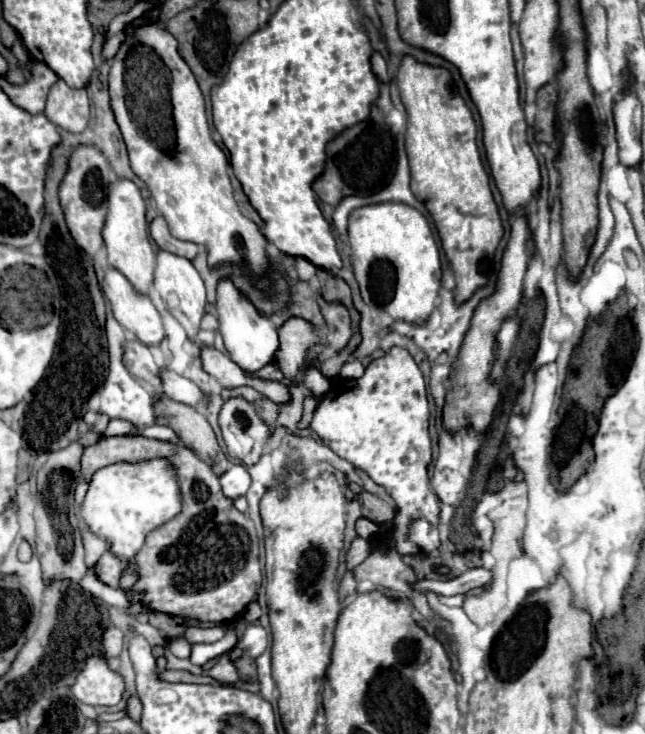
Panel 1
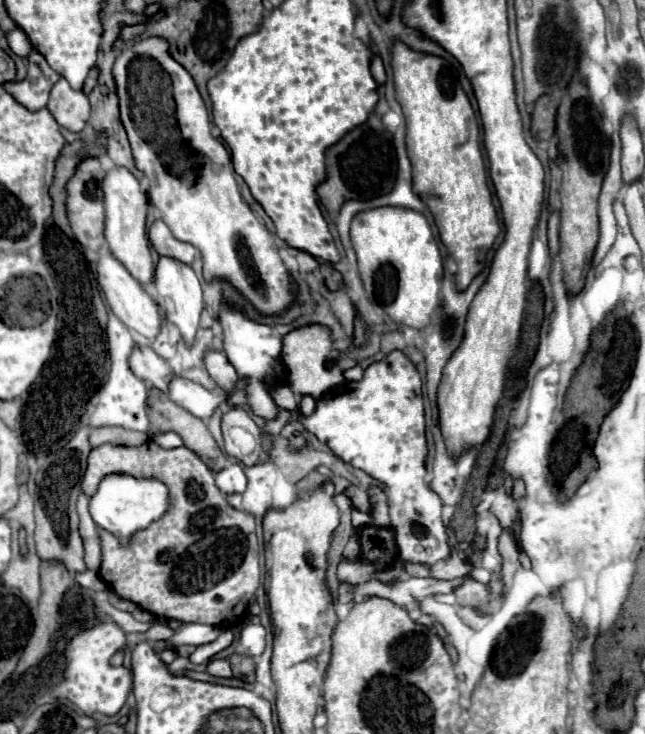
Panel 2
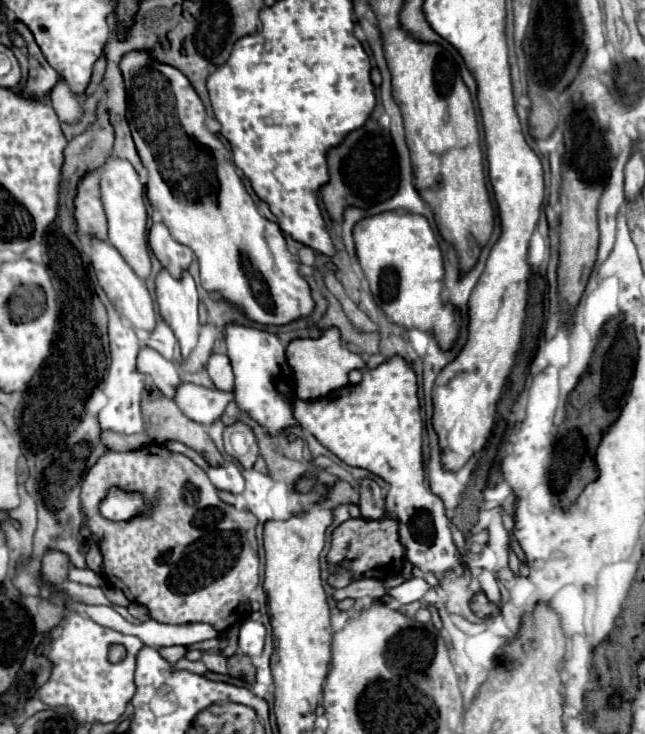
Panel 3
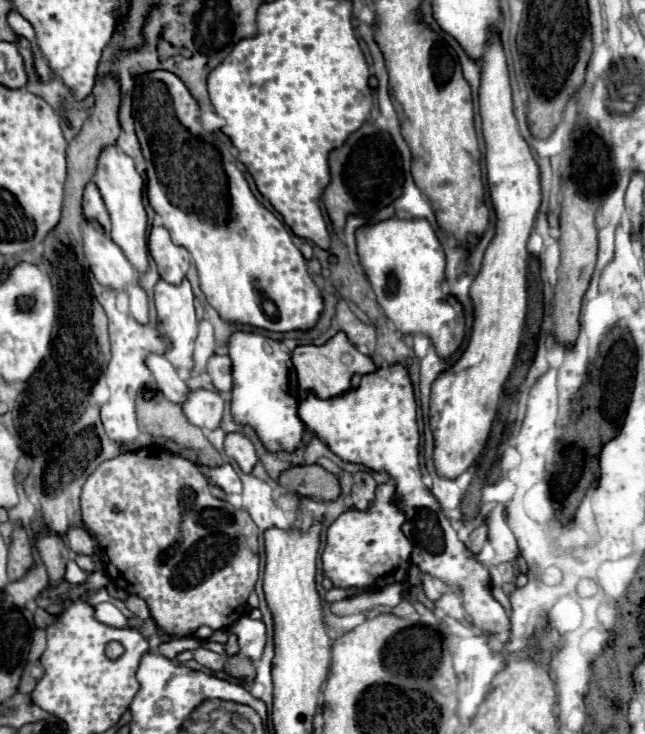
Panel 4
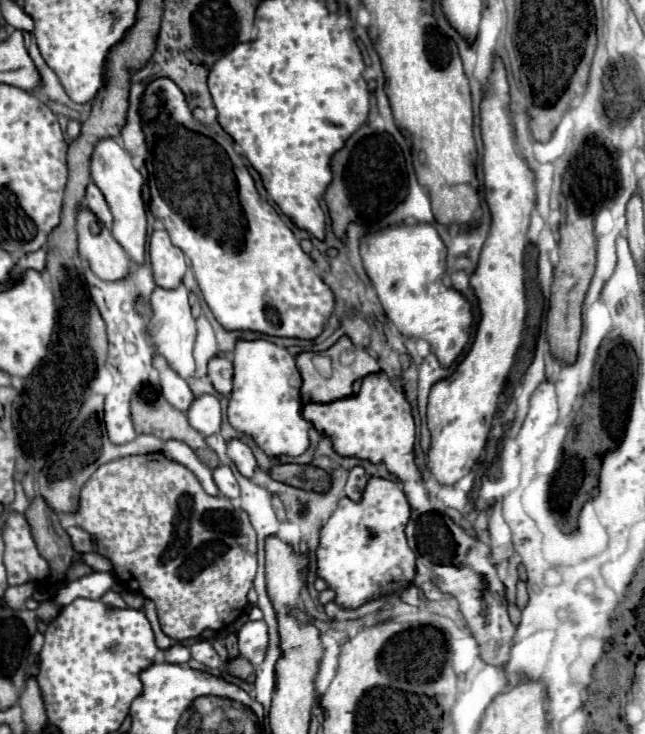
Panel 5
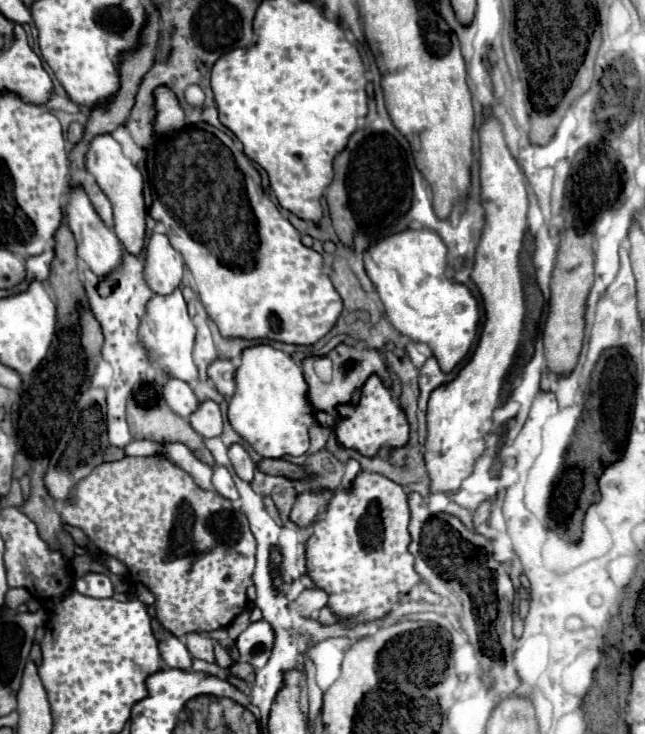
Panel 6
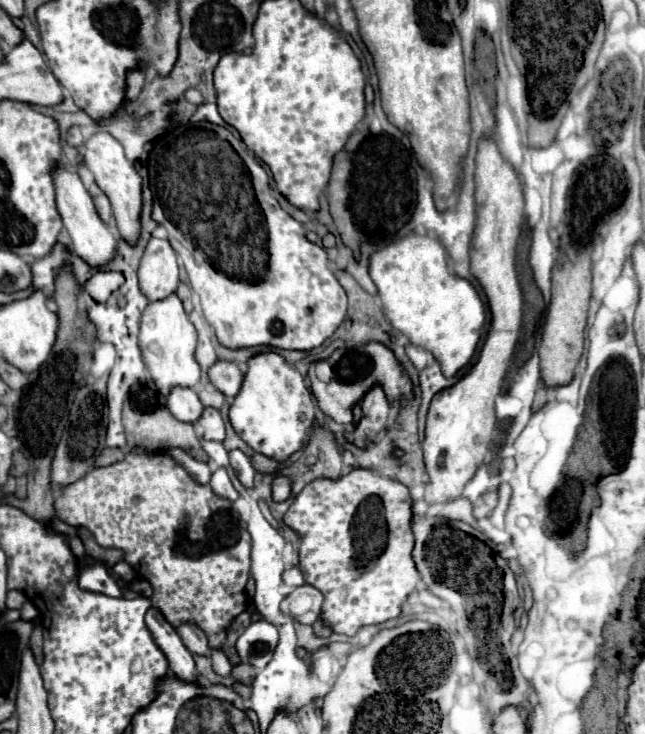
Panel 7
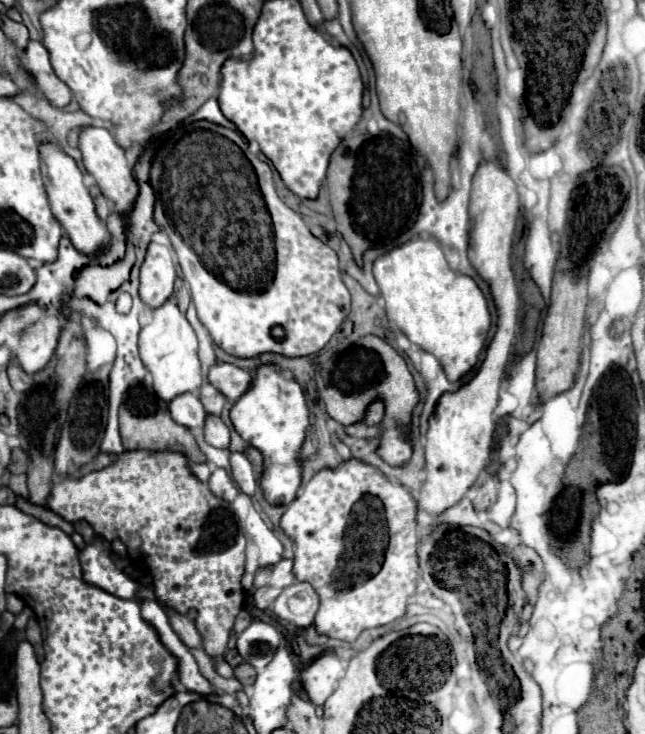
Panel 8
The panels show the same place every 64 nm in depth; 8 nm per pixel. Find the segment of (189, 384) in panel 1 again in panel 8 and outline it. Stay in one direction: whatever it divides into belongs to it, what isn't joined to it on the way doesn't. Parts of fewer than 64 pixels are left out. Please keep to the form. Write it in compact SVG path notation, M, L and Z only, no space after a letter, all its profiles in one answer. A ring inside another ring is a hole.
M208 416L206 424L204 424L204 436L206 442L214 448L220 450L228 450L230 444L230 430L224 426L224 422L218 416Z

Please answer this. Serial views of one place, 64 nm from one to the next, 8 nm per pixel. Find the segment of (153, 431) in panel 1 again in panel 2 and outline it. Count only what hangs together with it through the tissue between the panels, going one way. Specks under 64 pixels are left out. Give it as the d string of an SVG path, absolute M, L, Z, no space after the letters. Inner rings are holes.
M166 432L166 434L154 436L152 440L154 440L156 444L160 444L162 448L178 448L178 446L182 446L182 440L180 440L174 432Z

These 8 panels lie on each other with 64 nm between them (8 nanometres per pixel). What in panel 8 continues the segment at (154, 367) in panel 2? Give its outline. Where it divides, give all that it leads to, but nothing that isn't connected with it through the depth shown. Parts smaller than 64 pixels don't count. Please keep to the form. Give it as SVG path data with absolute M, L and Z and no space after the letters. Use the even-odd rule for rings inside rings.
M186 392L184 396L178 396L176 400L172 400L172 404L168 408L170 408L174 422L178 422L180 426L186 426L190 430L204 426L206 412L204 412L204 406L196 394Z

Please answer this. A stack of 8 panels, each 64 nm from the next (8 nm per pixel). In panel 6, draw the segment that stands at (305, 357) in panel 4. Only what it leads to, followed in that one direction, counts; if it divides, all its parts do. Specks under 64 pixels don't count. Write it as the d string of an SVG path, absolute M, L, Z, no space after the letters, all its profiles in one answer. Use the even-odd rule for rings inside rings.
M340 344L340 346L336 346L336 348L330 352L330 360L332 360L332 364L334 364L334 378L332 378L332 382L322 382L322 380L312 372L310 360L304 360L304 376L306 376L308 386L310 386L308 394L310 394L312 406L314 406L316 410L322 410L322 412L334 416L336 420L340 418L336 408L338 408L340 404L348 404L350 398L352 398L352 392L354 392L356 388L362 388L372 374L378 374L380 380L382 380L388 388L392 388L392 376L390 376L388 364L386 364L386 360L384 360L384 356L382 356L380 350L374 350L374 348L360 348L360 350L356 350L356 348L352 348L352 346Z

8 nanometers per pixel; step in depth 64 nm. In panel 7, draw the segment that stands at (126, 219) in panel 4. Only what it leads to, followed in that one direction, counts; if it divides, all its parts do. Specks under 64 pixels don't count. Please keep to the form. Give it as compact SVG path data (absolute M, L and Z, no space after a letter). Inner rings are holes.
M100 130L100 132L94 132L84 142L82 154L84 154L86 168L92 172L96 184L100 186L100 190L108 196L108 200L112 204L114 220L116 220L120 236L124 236L124 240L136 240L136 236L140 236L140 204L142 204L142 196L140 196L142 190L140 188L142 188L142 178L136 172L136 168L132 166L132 162L126 160L122 144L116 138L112 138L108 132Z

